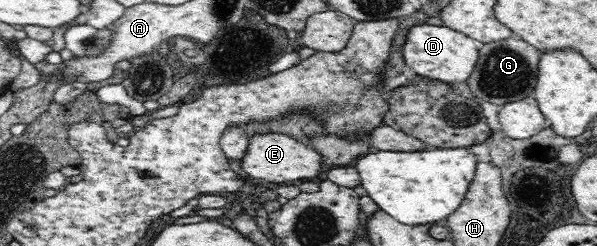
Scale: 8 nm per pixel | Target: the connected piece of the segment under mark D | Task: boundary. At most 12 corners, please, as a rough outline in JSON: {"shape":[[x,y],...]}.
{"shape":[[447,25],[409,29],[404,62],[417,74],[457,85],[479,41]]}

